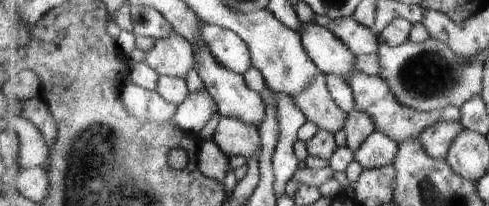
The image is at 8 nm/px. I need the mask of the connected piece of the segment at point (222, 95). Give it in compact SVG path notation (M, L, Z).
M201 38L198 45L200 50L195 53L195 66L198 68L197 72L203 80L204 86L217 103L218 114L221 117L238 118L245 122L245 124L259 130L266 117L266 104L263 97L246 85L243 75L237 74L233 72L233 69L223 66Z

